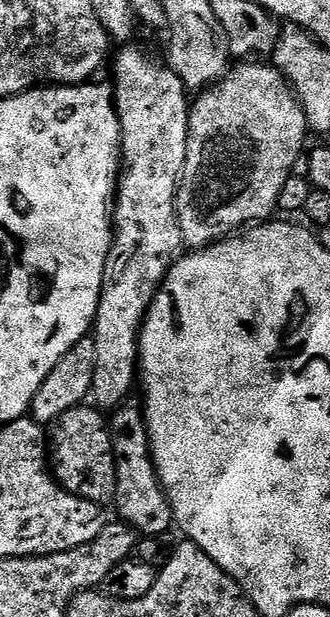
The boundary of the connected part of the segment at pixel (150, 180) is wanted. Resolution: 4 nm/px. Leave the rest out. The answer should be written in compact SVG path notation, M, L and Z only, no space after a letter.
M135 45L123 46L121 50L119 50L122 52L120 52L118 56L116 56L117 54L113 56L113 59L115 59L112 90L114 93L114 107L118 110L118 120L120 121L120 129L122 130L122 166L118 173L116 198L112 203L114 239L110 242L110 252L108 253L106 264L104 265L102 292L100 293L98 312L94 318L94 325L92 328L92 338L96 345L96 373L92 377L92 389L90 393L93 406L99 409L120 407L131 398L130 390L132 390L133 387L135 390L136 380L140 375L138 370L138 335L142 332L142 322L146 319L148 309L152 305L152 301L156 297L159 287L161 287L162 283L165 281L166 274L168 274L170 268L173 267L176 262L175 256L179 254L178 247L181 248L183 246L182 230L178 224L178 184L182 182L182 170L184 169L184 161L188 153L188 121L190 120L191 100L188 98L187 89L180 81L180 77L176 77L176 73L170 66L163 62L163 60L161 63L160 60L153 59L148 52L141 51L140 48L134 46Z

